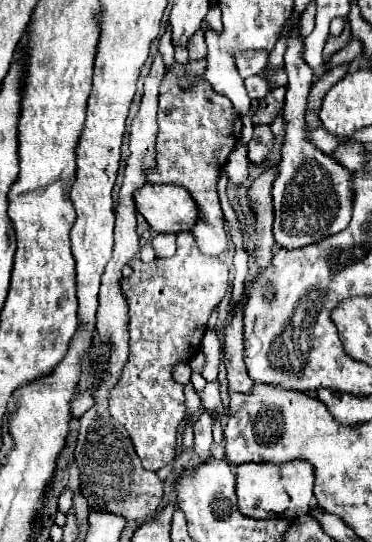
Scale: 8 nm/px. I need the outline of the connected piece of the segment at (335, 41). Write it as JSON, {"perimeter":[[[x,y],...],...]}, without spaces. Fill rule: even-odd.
{"perimeter":[[[345,25],[345,31],[339,35],[339,37],[329,37],[329,41],[327,41],[327,45],[325,45],[325,51],[323,51],[323,57],[325,59],[329,59],[335,51],[339,51],[339,47],[347,41],[347,37],[351,37],[351,31],[349,31],[351,27],[349,25]]]}

